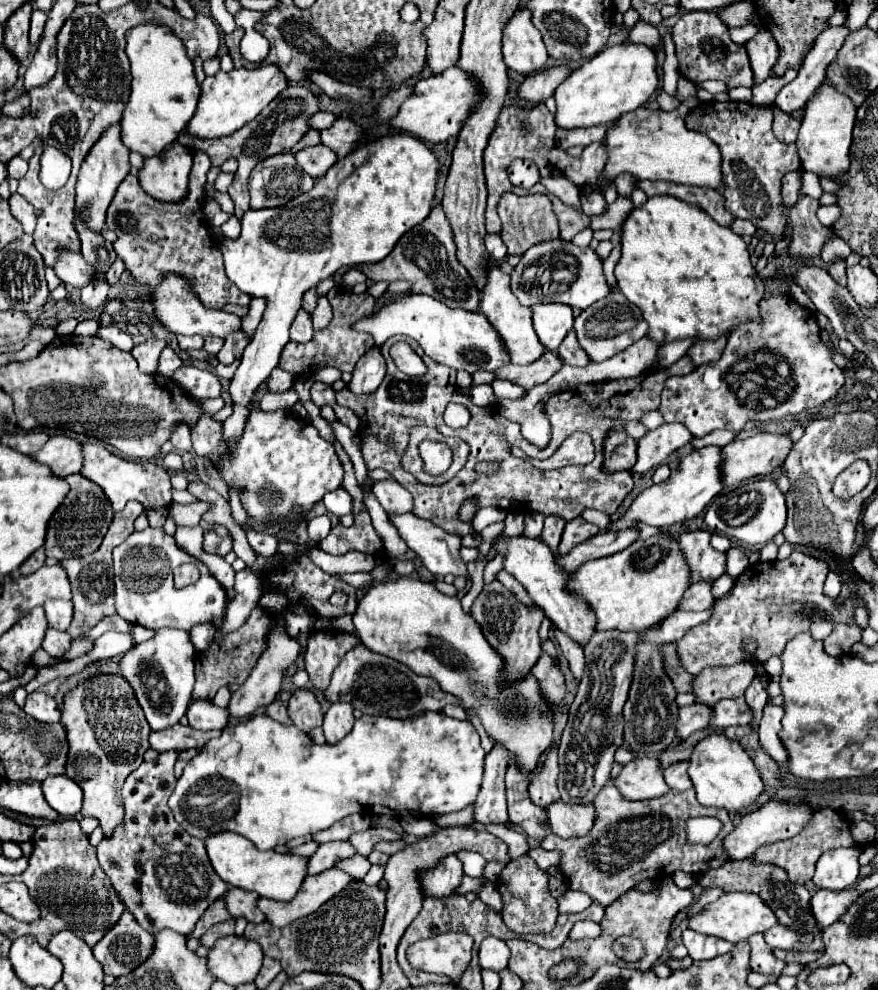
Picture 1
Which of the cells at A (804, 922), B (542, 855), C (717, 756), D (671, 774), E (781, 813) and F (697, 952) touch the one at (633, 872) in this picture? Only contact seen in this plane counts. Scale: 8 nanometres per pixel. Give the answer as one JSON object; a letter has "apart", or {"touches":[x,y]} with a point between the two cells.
{"A":{"touches":[712,869]},"B":{"touches":[553,850]},"C":{"touches":[707,806]},"D":{"touches":[681,791]},"E":{"touches":[722,843]},"F":"apart"}

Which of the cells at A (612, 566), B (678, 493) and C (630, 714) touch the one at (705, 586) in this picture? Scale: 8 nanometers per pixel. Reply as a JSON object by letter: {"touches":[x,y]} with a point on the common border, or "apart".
{"A":{"touches":[682,597]},"B":"apart","C":{"touches":[694,610]}}

